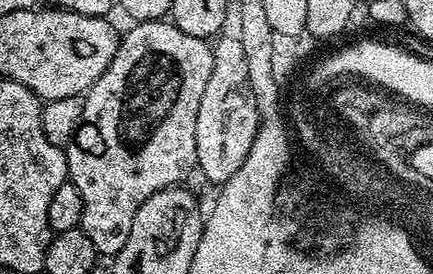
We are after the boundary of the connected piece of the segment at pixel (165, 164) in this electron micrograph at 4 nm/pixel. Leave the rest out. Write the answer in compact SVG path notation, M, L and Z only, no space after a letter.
M167 19L162 20L141 20L131 25L133 28L126 31L120 37L120 45L102 78L94 82L94 86L89 88L84 96L84 109L82 110L82 123L74 134L74 138L69 142L66 149L68 158L68 180L82 194L82 218L80 219L80 229L94 242L97 253L101 257L115 258L118 250L126 246L126 238L130 238L130 226L134 226L134 214L138 214L138 206L146 202L154 194L158 194L167 188L175 188L185 183L191 172L197 171L196 167L196 143L194 142L194 122L198 122L198 106L202 102L202 94L206 91L206 82L210 82L210 74L214 66L212 57L213 45L208 40L194 38L190 34L182 34L178 26L169 22Z

